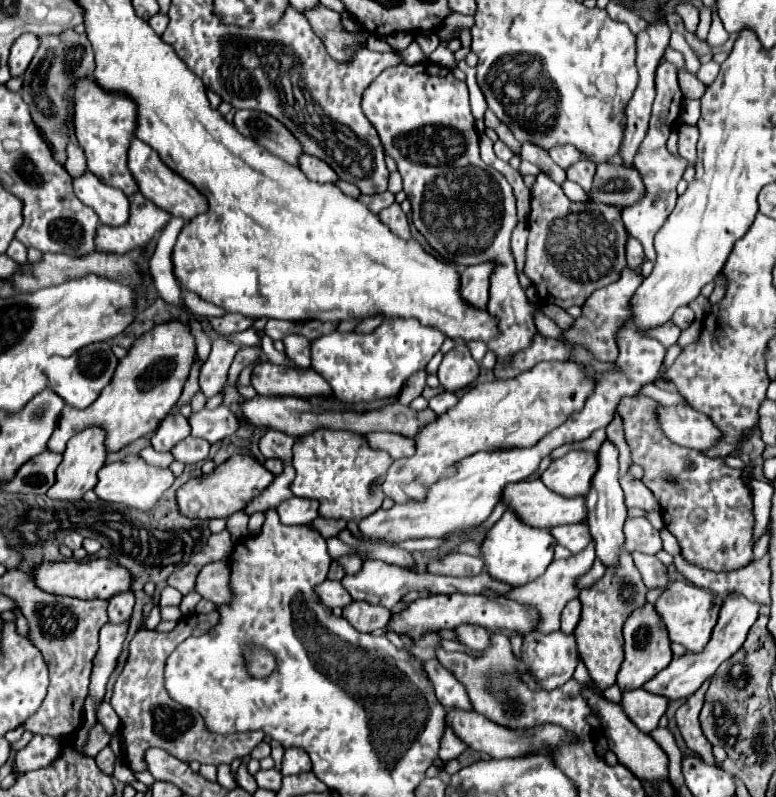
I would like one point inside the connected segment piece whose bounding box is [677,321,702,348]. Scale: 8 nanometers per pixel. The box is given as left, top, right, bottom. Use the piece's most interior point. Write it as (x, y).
(692, 333)

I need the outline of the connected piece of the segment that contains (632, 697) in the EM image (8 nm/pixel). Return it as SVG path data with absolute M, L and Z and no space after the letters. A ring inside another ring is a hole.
M644 688L622 692L622 708L626 716L638 726L640 732L648 734L658 728L658 720L666 712L668 700L646 692Z

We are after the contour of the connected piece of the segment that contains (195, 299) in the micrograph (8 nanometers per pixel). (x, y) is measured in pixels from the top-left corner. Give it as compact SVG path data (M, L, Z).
M182 288L182 294L187 308L195 315L217 317L226 313L223 308L202 300L197 294L186 290L186 288Z

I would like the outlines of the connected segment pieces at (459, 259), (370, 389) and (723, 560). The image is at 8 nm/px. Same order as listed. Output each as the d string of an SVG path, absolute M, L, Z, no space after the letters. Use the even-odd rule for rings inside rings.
M422 62L416 66L392 66L386 68L366 88L362 98L362 110L376 128L384 144L384 152L390 154L398 164L398 172L404 180L404 192L412 202L412 222L418 228L418 232L428 240L428 244L446 262L456 266L470 266L486 260L496 260L498 268L494 270L490 282L488 310L498 318L500 334L498 338L488 342L488 350L496 354L496 360L500 364L510 362L514 354L526 350L532 344L534 336L540 334L534 324L534 316L542 310L542 304L530 302L518 282L516 264L510 252L510 234L516 226L514 194L506 178L480 160L478 132L474 128L474 118L468 104L466 82L456 80L450 68L438 66L434 62Z
M398 318L398 320L382 322L372 334L332 332L328 336L314 340L312 342L312 368L330 382L334 396L342 402L358 404L358 402L386 400L386 398L394 398L400 394L406 380L412 374L416 374L418 370L422 370L426 366L426 362L430 362L430 358L440 350L442 342L444 342L444 338L442 338L442 334L438 334L438 330L430 330L428 326L422 326L420 322L414 322L410 318Z
M624 396L618 404L618 414L622 416L624 422L624 434L632 452L632 462L644 468L642 482L652 490L658 504L662 506L664 526L678 538L686 562L712 572L742 568L752 560L754 514L752 514L750 492L740 480L740 470L726 466L726 462L720 458L710 458L710 456L706 458L706 454L700 450L690 450L670 442L662 434L662 428L658 426L658 416L656 416L658 406L660 404L648 396Z

